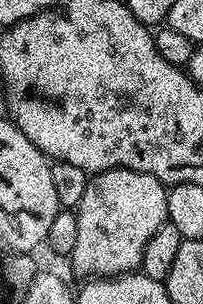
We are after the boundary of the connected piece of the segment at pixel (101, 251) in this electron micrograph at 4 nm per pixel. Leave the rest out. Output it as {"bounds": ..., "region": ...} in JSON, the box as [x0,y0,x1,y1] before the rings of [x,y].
{"bounds":[68,169,167,279],"region":[[[109,169],[103,173],[95,173],[90,178],[88,183],[88,191],[84,191],[84,199],[80,199],[80,203],[77,207],[79,229],[77,231],[76,247],[71,251],[68,258],[69,264],[74,264],[74,269],[78,273],[83,273],[83,278],[97,279],[99,277],[116,277],[123,273],[135,272],[141,266],[144,259],[144,247],[148,247],[148,239],[152,239],[152,235],[156,235],[156,231],[161,225],[167,224],[166,215],[166,197],[167,186],[163,185],[160,179],[156,179],[152,175],[147,173],[141,173],[140,171],[132,171],[131,169]]]}

